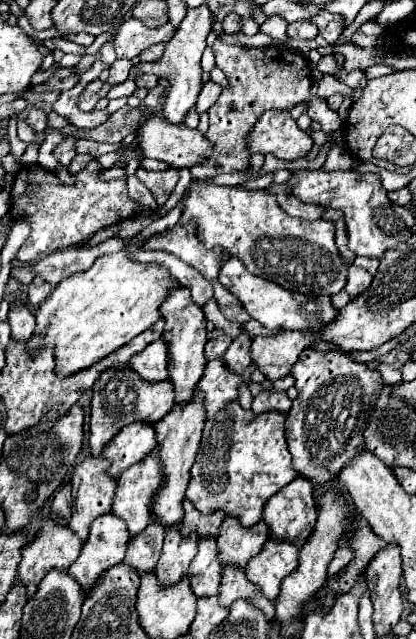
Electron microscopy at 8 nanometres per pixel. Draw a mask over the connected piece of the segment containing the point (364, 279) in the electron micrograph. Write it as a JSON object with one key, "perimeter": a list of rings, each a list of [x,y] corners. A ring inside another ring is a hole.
{"perimeter":[[[351,265],[351,267],[349,267],[349,275],[347,275],[345,291],[347,291],[351,297],[357,297],[357,295],[361,295],[361,293],[371,285],[371,279],[373,279],[373,275],[371,275],[369,271]]]}

